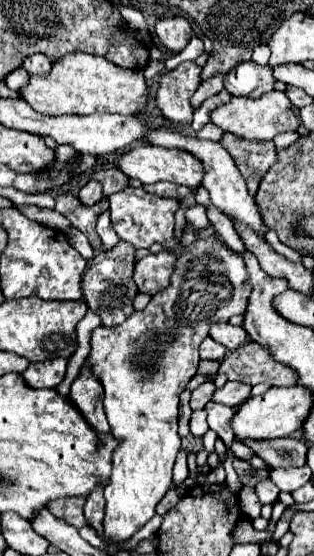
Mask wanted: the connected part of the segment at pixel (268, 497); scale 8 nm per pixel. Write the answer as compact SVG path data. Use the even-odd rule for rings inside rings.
M263 479L263 481L259 481L259 485L255 485L255 493L259 497L259 503L267 505L267 503L275 503L279 489L269 479Z

